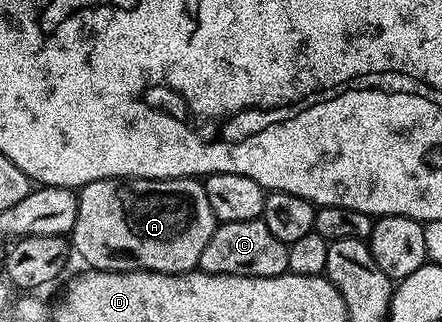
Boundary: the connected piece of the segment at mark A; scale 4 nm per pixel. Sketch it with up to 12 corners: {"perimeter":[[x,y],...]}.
{"perimeter":[[204,182],[80,188],[94,271],[186,275],[219,225]]}

